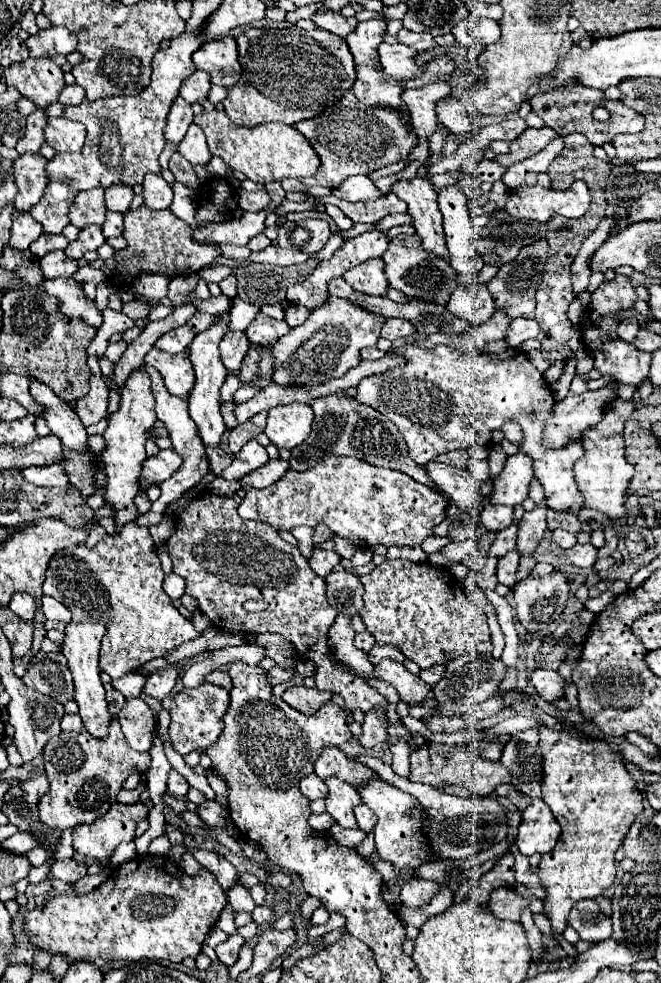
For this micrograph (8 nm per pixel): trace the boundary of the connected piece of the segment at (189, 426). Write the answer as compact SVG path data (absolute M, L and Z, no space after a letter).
M143 365L143 371L151 377L151 393L155 397L155 413L157 413L157 419L165 423L167 431L169 431L169 439L173 443L173 449L183 457L183 465L181 469L167 481L163 481L159 487L161 487L161 497L157 501L153 501L149 513L145 515L139 515L137 517L137 525L143 525L143 527L149 527L149 525L157 525L167 509L169 503L173 503L175 499L181 497L181 493L187 493L193 485L197 485L205 475L209 475L209 459L207 459L207 453L205 453L205 445L201 441L201 437L197 435L197 425L193 423L193 419L189 417L187 413L187 401L181 399L181 397L175 397L175 395L169 395L165 383L163 383L163 377L157 369L149 367L149 365Z

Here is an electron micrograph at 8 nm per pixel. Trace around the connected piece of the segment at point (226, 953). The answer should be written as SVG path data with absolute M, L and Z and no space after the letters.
M239 933L229 935L229 939L227 939L225 943L221 943L221 945L215 949L219 961L225 963L227 967L231 967L231 965L237 961L237 953L239 953L239 949L241 949L243 943L245 943L245 939L243 939Z

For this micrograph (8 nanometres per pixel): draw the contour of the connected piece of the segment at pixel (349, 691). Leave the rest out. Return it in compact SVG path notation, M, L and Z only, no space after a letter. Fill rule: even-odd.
M205 491L199 497L195 497L181 513L177 513L175 533L167 541L167 553L173 561L173 573L185 579L185 593L195 597L201 613L205 613L221 629L227 629L231 633L249 633L249 635L259 635L259 633L283 635L287 641L293 643L301 659L309 659L315 663L317 689L341 695L345 703L349 705L349 709L361 707L363 711L371 711L371 709L387 711L389 701L385 695L381 695L365 679L357 679L355 675L343 671L331 661L327 631L337 617L337 609L333 609L325 599L325 581L313 575L309 561L301 555L301 551L291 547L287 541L283 541L279 533L273 533L269 525L261 521L241 519L237 513L239 503L241 503L241 497L237 493L229 497L219 497L211 491ZM247 599L263 599L269 603L269 607L261 613L247 613L243 609L243 603Z

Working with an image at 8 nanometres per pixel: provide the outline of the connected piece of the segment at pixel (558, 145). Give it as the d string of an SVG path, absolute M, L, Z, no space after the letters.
M555 137L543 151L539 151L537 155L533 155L533 157L529 157L529 159L525 159L523 161L523 165L525 165L525 169L527 171L535 171L535 173L541 173L541 171L549 171L549 165L551 165L551 161L561 153L561 149L565 147L565 143L563 143L563 137Z

